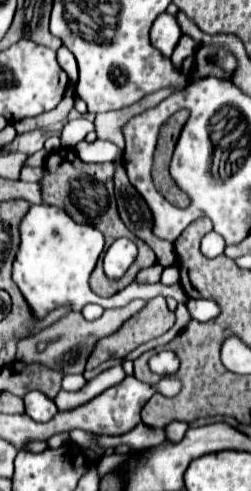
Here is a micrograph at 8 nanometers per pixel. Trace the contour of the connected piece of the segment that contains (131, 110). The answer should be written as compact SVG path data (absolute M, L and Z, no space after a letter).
M160 90L160 92L154 92L152 96L142 98L140 102L136 102L136 104L132 104L132 106L120 108L118 112L96 114L94 124L96 124L96 134L98 134L98 138L112 142L112 144L115 144L123 151L125 142L124 138L122 138L122 132L120 132L122 124L126 124L126 120L130 120L132 116L136 116L136 114L140 114L140 112L148 110L148 108L154 108L160 100L168 98L168 96L170 96L170 94L174 94L174 92L176 92L176 90Z

